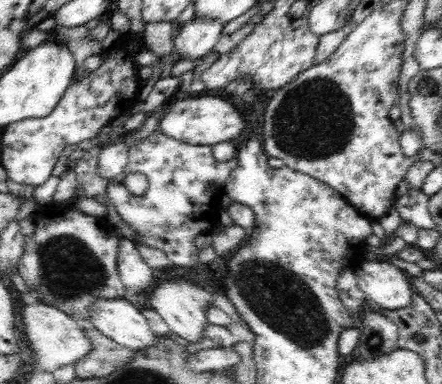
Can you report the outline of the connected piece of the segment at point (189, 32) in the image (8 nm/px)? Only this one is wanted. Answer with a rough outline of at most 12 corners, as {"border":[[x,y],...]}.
{"border":[[193,17],[174,37],[174,51],[186,59],[212,50],[224,23]]}

